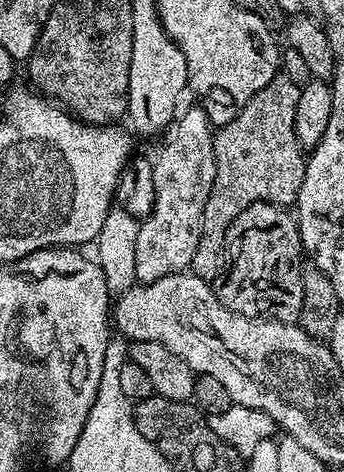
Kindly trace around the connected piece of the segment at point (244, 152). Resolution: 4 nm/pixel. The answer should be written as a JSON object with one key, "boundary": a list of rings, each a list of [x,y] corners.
{"boundary":[[[277,75],[241,107],[235,118],[214,130],[215,182],[205,203],[197,251],[193,251],[189,266],[190,272],[205,282],[214,282],[224,272],[228,260],[227,228],[245,207],[258,201],[284,207],[298,202],[307,166],[305,150],[293,127],[300,88],[284,75]]]}

